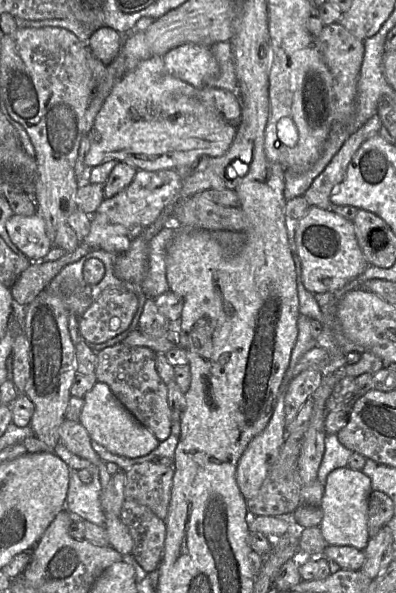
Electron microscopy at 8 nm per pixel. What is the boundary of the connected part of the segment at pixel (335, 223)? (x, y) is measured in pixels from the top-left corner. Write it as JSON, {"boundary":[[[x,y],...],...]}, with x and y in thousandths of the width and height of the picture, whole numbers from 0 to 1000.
{"boundary":[[[785,347],[755,374],[745,403],[765,479],[790,496],[846,492],[932,449],[902,408],[891,373],[836,352]]]}

